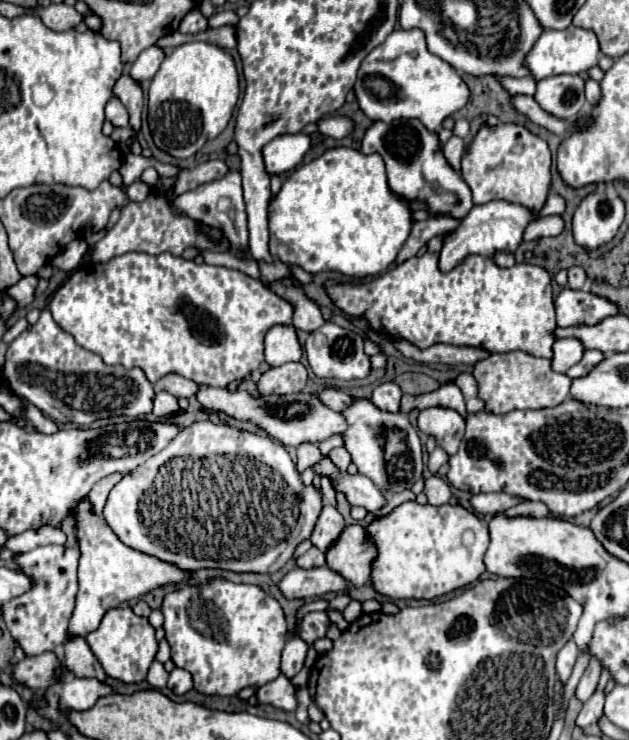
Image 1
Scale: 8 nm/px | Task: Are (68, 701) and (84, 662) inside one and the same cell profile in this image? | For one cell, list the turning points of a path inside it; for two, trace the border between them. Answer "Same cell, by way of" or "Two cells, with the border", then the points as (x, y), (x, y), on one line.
Two cells, with the border (68, 675), (79, 678), (95, 677), (100, 681), (106, 682)

